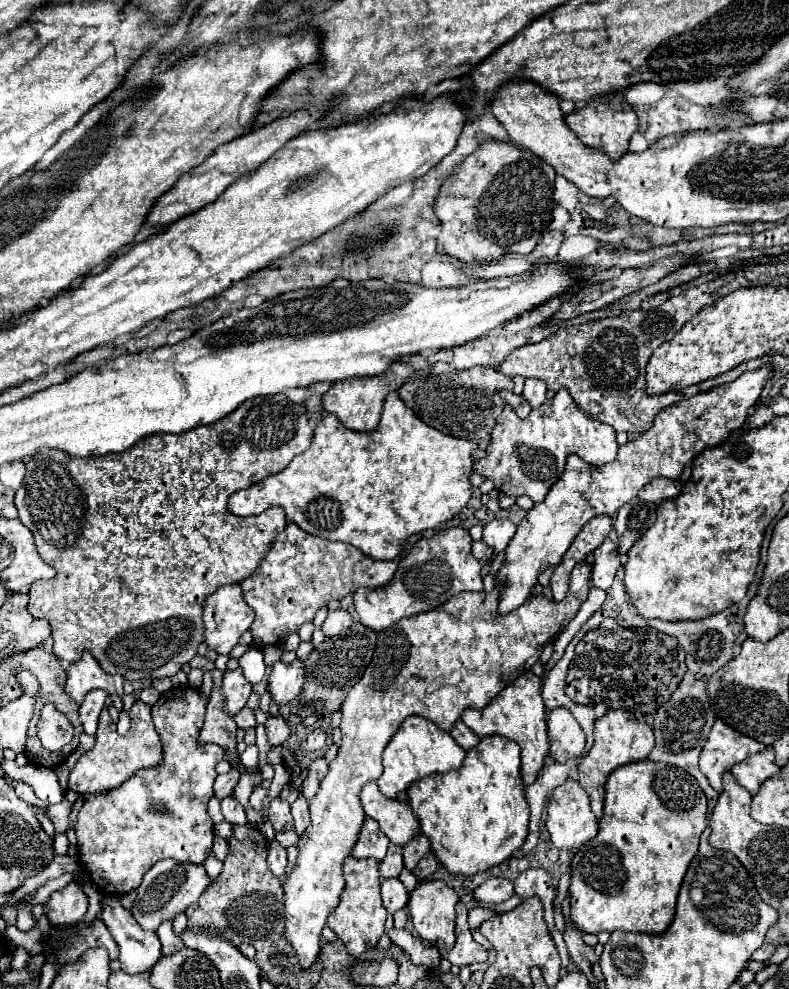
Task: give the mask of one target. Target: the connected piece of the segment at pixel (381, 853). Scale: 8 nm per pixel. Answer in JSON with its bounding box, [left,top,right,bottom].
[352,818,388,860]

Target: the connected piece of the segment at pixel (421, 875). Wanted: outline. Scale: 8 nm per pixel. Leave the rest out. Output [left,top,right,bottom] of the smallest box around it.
[412,852,438,880]

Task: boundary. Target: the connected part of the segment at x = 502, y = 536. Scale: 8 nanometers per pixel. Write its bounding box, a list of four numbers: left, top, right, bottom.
[484,518,516,552]

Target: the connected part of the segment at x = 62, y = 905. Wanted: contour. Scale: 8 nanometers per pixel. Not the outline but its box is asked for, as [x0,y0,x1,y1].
[44,882,88,926]

